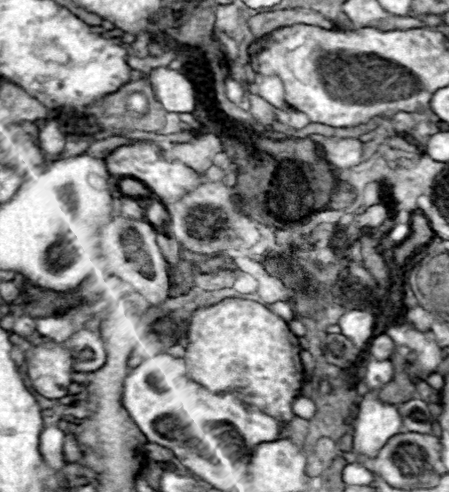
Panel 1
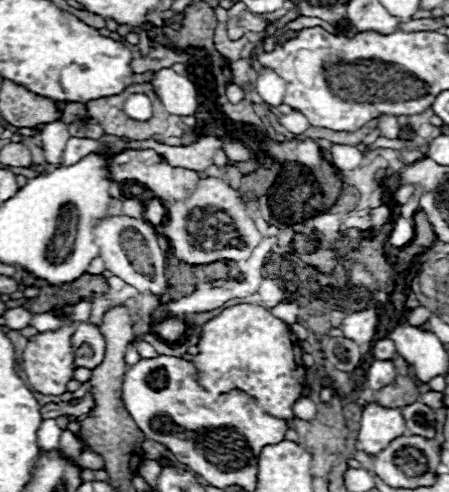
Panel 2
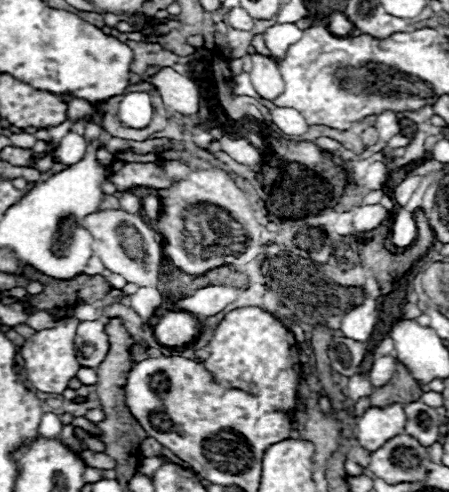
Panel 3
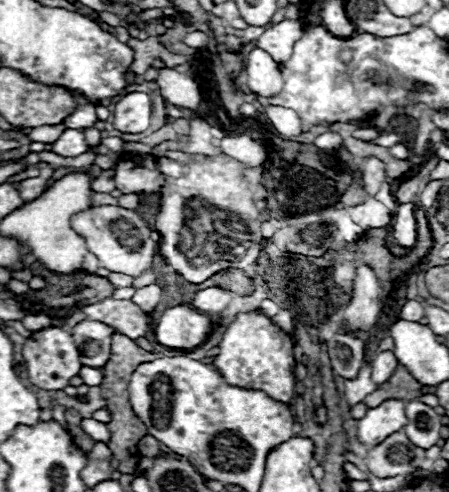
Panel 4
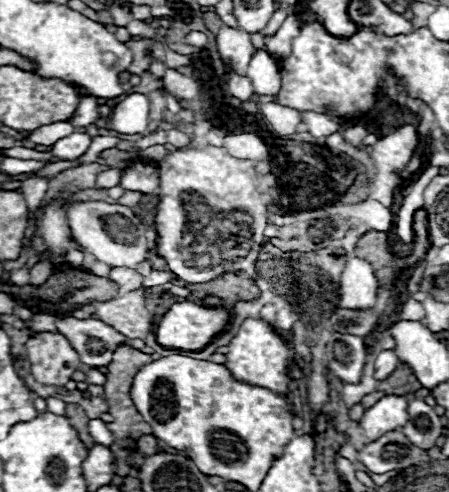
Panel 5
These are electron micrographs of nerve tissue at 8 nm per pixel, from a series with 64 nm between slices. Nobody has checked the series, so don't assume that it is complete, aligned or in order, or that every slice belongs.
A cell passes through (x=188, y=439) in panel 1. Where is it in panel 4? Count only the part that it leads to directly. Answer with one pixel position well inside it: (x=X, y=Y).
(x=225, y=431)

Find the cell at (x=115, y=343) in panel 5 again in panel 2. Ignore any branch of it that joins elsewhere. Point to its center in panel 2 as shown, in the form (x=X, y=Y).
(x=89, y=345)

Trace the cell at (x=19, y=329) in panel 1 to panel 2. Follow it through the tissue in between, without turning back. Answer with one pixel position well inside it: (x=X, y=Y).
(x=16, y=319)

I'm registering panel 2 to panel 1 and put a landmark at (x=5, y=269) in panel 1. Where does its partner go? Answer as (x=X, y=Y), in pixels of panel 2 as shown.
(x=3, y=266)

